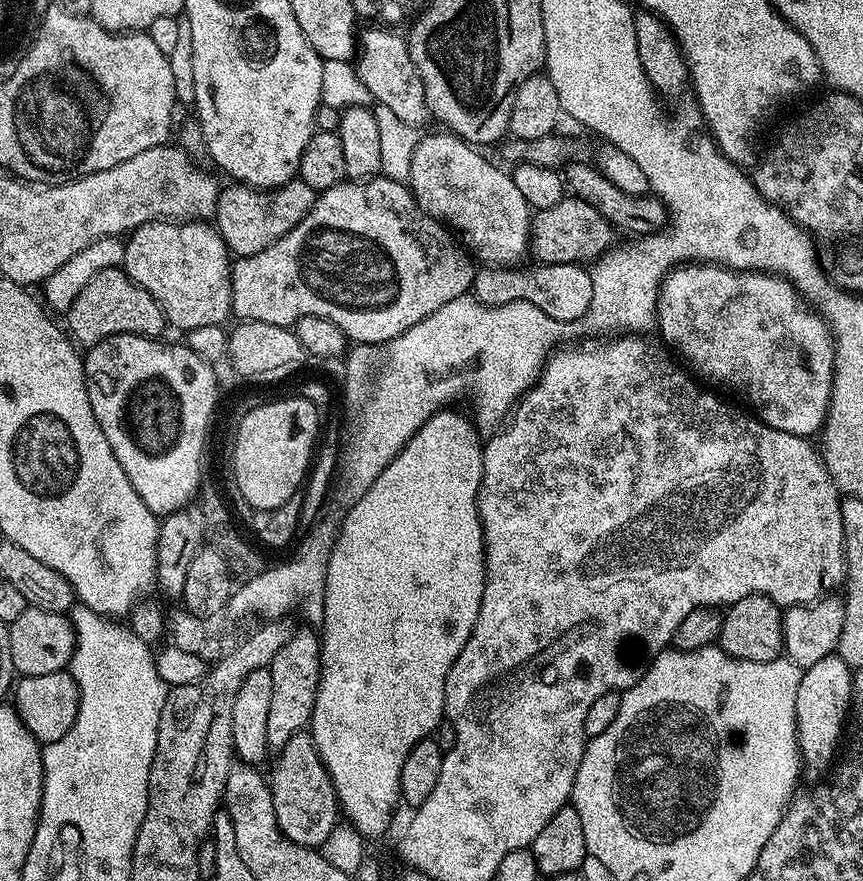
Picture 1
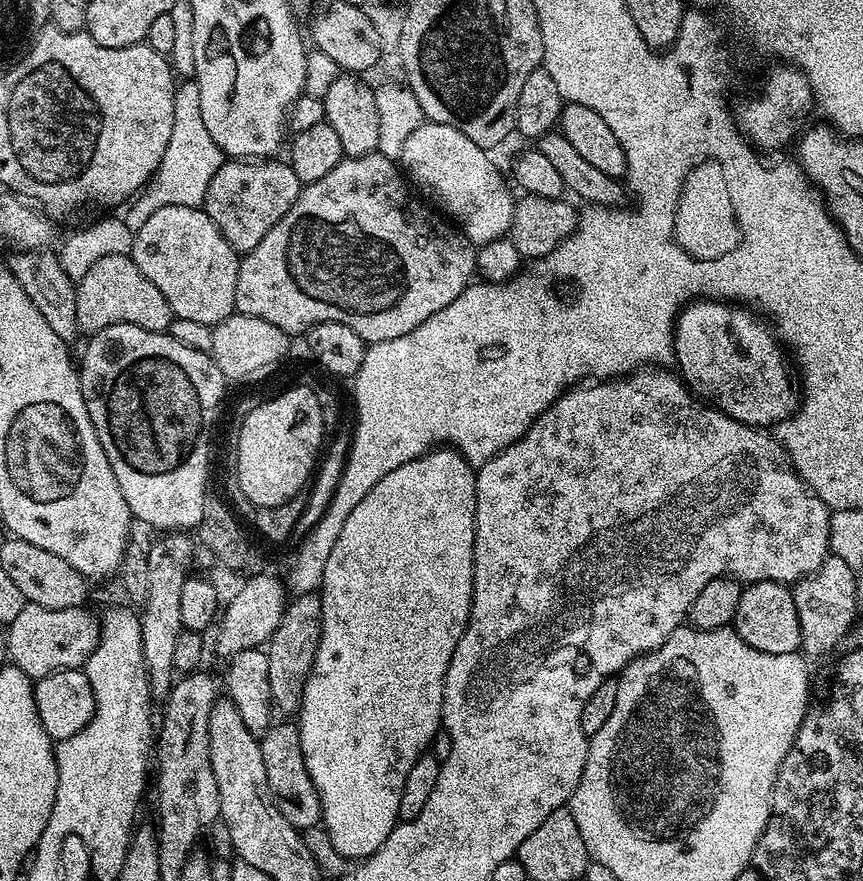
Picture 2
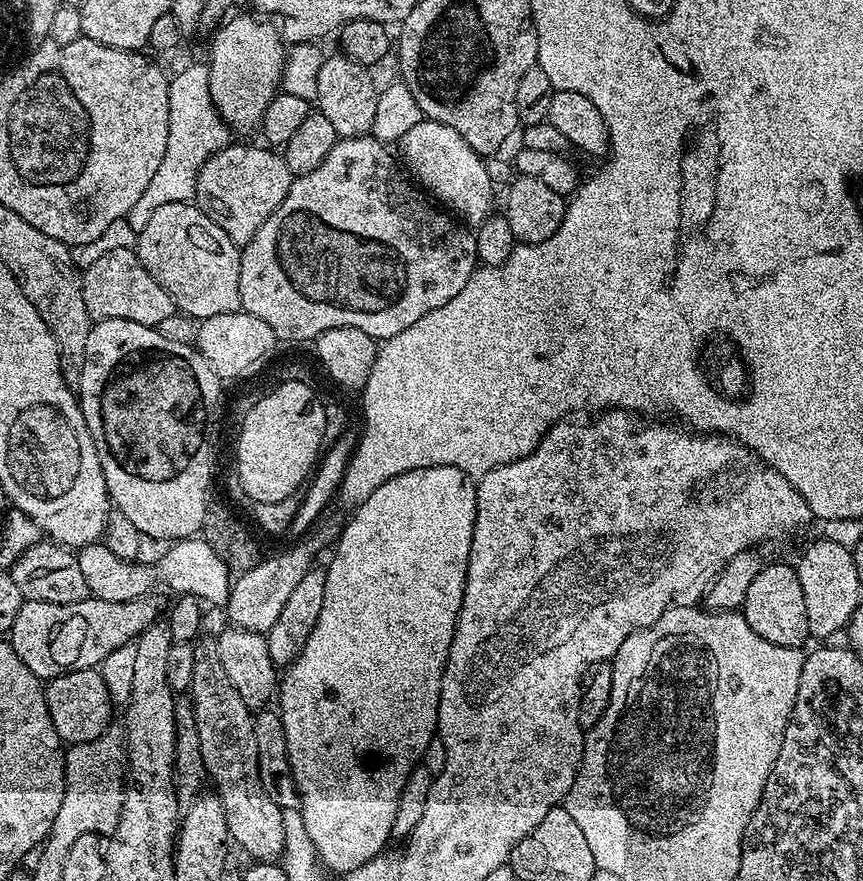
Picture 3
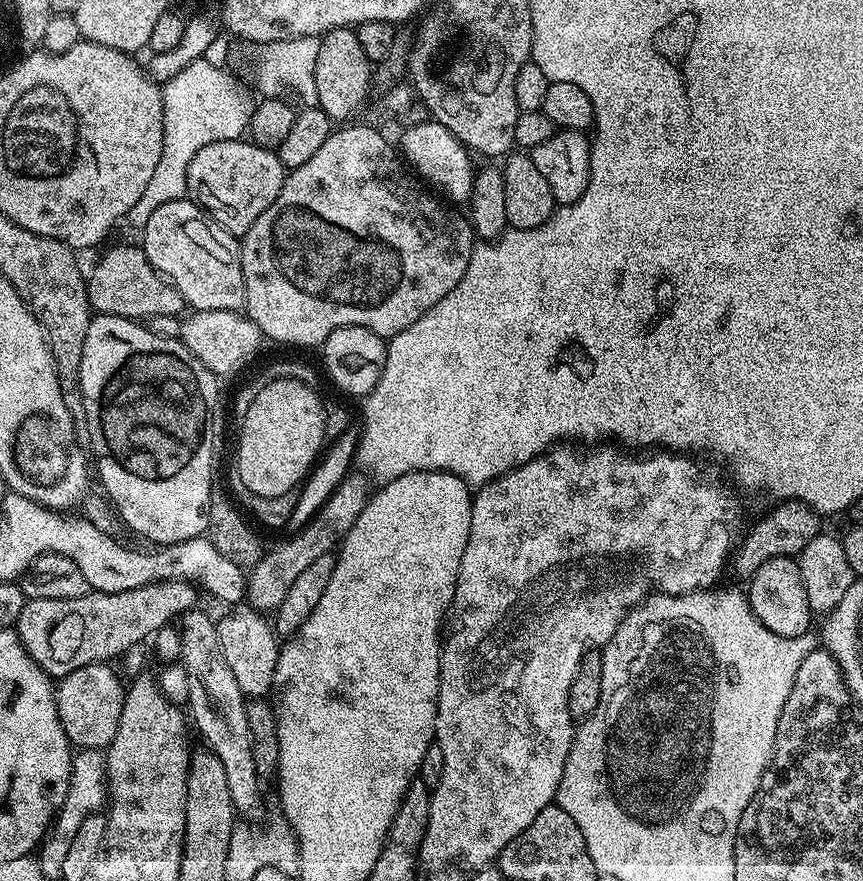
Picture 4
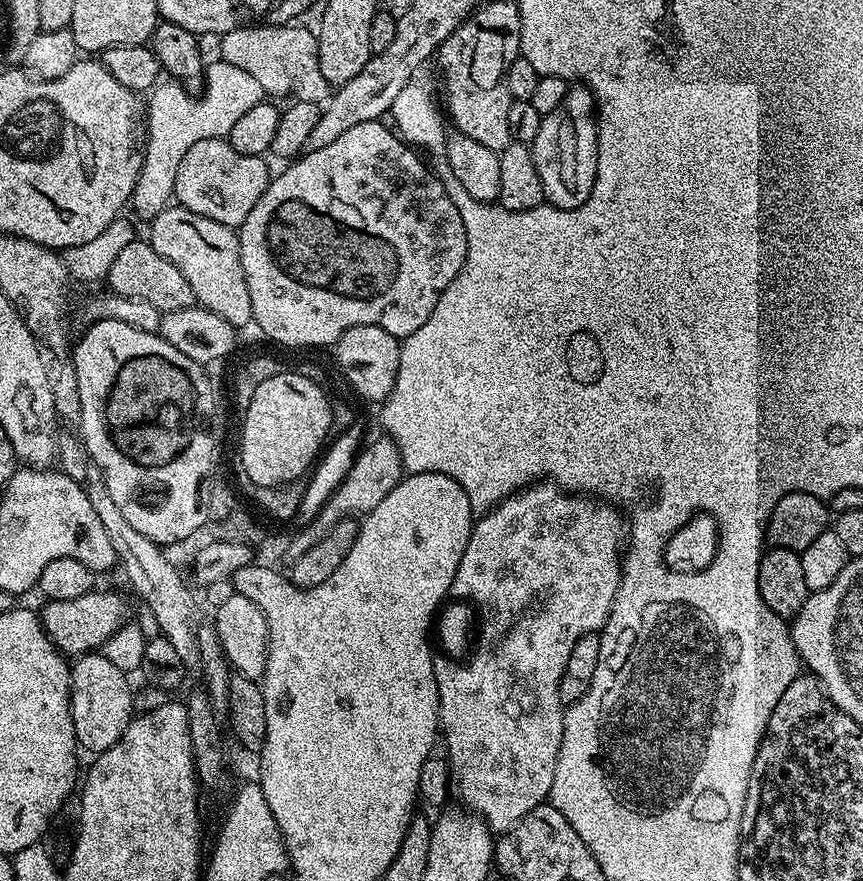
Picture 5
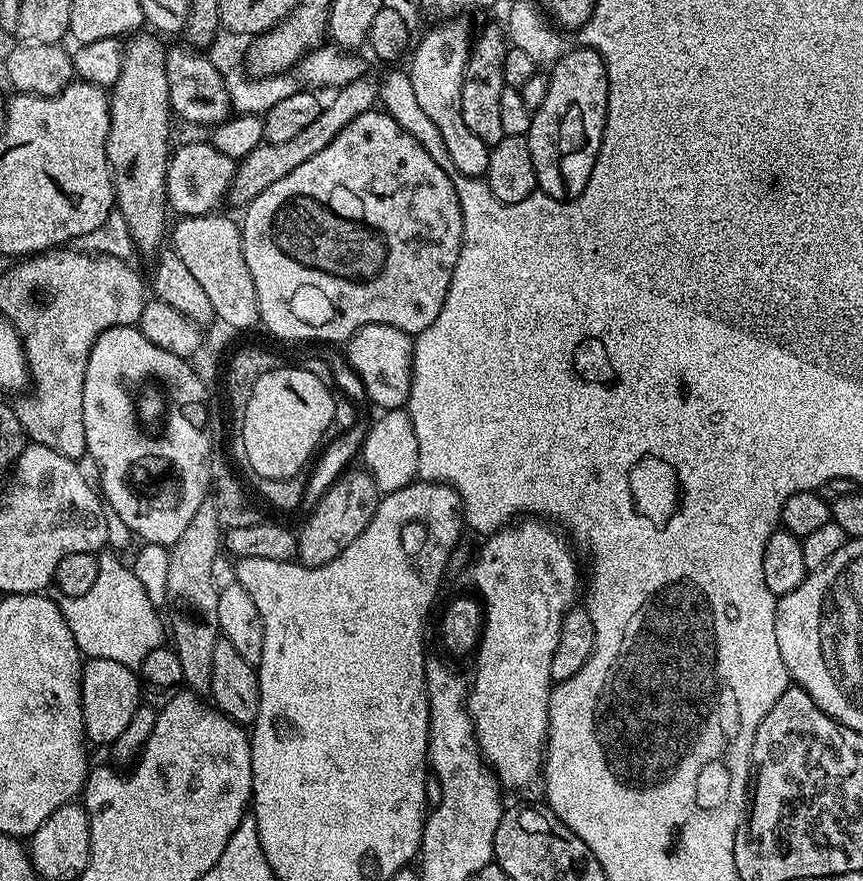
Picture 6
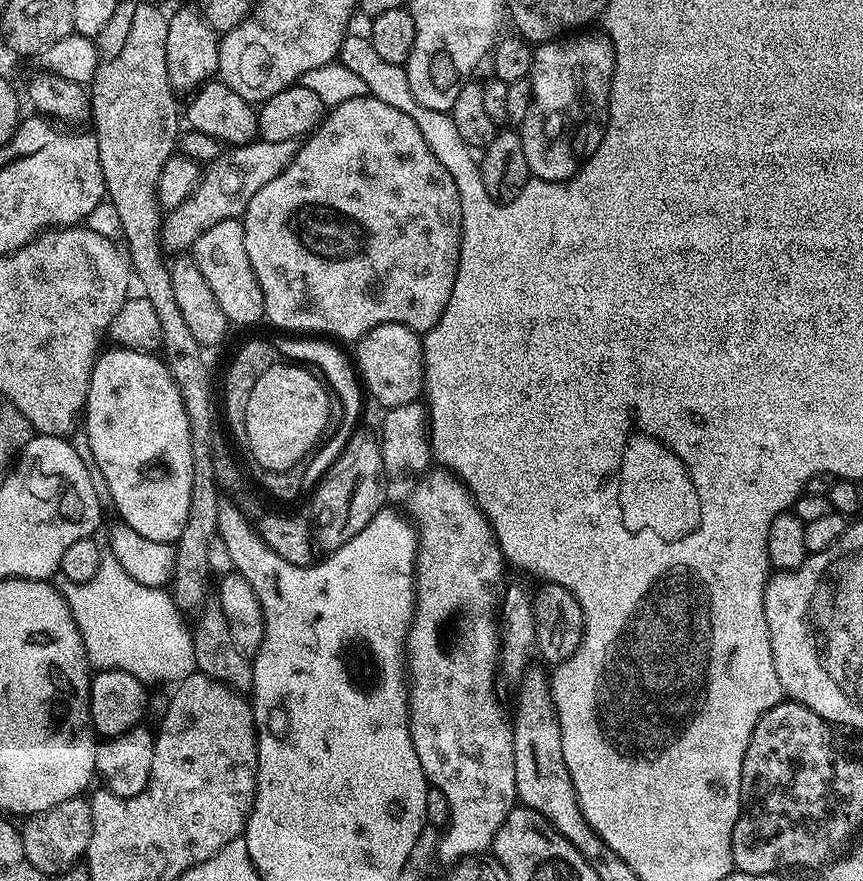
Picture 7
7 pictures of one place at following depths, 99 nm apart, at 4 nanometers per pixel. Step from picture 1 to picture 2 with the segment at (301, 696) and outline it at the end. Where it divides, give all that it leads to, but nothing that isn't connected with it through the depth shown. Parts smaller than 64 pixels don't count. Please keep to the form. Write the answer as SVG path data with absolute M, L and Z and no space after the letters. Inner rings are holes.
M307 592L301 596L293 595L287 601L278 628L267 640L266 651L270 662L270 694L272 707L281 717L297 711L300 689L312 669L312 663L318 650L318 642L322 634L322 602L316 592Z

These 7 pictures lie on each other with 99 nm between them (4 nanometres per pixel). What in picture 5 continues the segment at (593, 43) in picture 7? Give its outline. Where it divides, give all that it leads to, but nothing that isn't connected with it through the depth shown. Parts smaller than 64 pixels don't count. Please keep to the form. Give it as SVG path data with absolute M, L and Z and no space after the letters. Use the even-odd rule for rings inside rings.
M583 86L569 87L562 106L543 118L538 138L534 138L530 147L538 178L542 178L544 199L556 208L582 206L582 202L590 198L598 166L594 93Z

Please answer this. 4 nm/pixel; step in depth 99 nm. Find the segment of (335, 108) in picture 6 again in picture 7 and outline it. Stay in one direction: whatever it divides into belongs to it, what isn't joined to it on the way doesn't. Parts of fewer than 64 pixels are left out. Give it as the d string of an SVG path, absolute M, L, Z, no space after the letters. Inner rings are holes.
M259 138L250 144L238 144L229 147L219 158L207 165L203 171L200 184L192 192L186 202L171 209L162 220L162 244L169 253L180 254L191 249L196 239L210 226L218 226L223 220L234 220L243 217L250 206L250 198L266 186L266 182L274 182L286 166L296 156L297 141L266 142Z

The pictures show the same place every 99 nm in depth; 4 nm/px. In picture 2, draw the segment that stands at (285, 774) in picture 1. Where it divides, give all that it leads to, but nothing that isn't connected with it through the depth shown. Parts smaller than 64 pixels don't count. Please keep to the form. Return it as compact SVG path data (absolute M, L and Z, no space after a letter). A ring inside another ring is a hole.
M292 722L280 723L284 724L273 723L259 737L268 789L272 799L280 805L282 818L286 818L286 822L290 822L298 830L315 829L321 823L320 799L302 758L300 729Z

